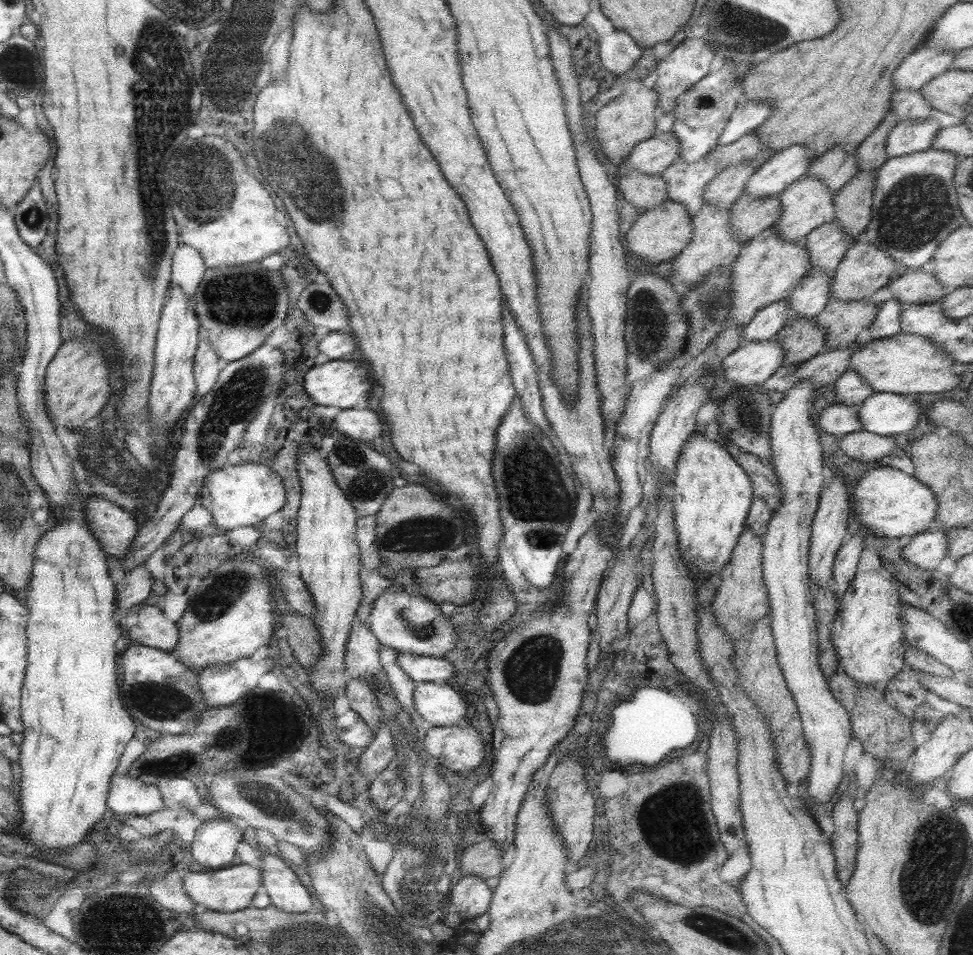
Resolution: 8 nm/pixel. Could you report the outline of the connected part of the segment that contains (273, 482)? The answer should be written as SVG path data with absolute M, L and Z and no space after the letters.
M225 464L207 474L198 492L198 504L211 515L211 524L219 530L233 530L240 526L260 526L269 514L281 510L285 504L285 487L281 477L264 464Z

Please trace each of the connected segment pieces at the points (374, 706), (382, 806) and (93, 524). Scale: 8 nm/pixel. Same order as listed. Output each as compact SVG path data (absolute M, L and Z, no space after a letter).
M348 679L344 688L344 694L347 697L350 709L355 711L373 734L379 729L382 721L382 710L379 708L377 697L365 683L365 679Z
M391 766L379 772L376 778L371 781L368 794L371 803L381 811L382 818L404 795L405 788L403 786L406 784L404 784L402 772L396 772L396 768L391 768Z
M94 495L85 500L83 517L87 519L85 523L89 525L89 531L97 539L101 550L118 561L124 558L141 525L135 515Z

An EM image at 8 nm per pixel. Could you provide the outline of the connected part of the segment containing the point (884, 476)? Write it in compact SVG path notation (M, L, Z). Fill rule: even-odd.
M885 466L863 474L849 489L851 498L852 524L867 529L875 537L897 538L915 536L931 529L937 501L927 485L913 475Z

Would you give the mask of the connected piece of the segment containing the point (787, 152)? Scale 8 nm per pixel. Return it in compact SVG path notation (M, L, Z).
M801 144L773 153L747 178L743 195L753 199L778 195L786 186L803 177L811 161L807 147Z

